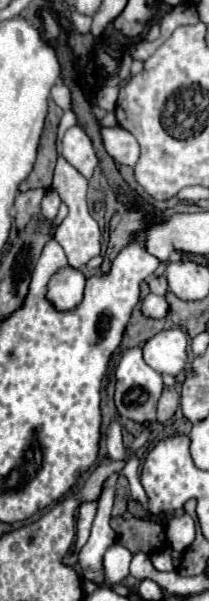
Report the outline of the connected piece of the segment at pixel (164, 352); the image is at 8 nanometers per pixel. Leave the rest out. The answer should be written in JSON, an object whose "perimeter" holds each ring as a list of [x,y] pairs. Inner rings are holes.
{"perimeter":[[[179,327],[159,331],[143,345],[143,359],[157,373],[177,375],[187,367],[187,337]]]}

